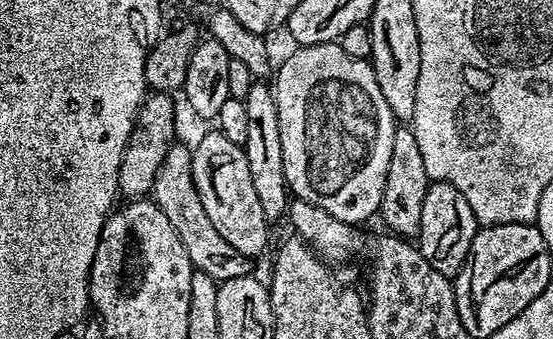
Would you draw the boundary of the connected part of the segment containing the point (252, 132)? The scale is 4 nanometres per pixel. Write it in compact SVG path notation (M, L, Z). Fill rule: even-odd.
M261 79L254 80L251 91L243 99L247 107L247 143L244 145L247 155L247 167L251 167L251 183L255 183L255 196L263 207L263 215L270 223L286 213L291 205L291 194L288 185L285 184L285 172L283 171L283 147L279 143L279 111L277 99L272 88L265 86Z

